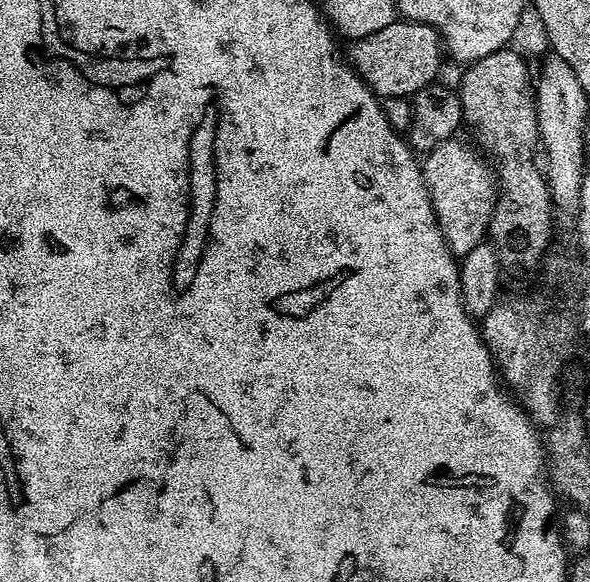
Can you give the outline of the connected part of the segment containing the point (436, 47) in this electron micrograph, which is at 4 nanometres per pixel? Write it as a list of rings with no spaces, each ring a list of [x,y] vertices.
[[[403,18],[393,20],[386,30],[378,30],[378,34],[355,41],[351,48],[350,63],[356,75],[380,98],[415,96],[437,79],[446,56],[442,37],[436,29]]]

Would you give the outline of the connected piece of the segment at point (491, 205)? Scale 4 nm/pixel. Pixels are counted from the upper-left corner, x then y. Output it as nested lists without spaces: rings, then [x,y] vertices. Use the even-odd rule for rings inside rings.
[[[460,139],[444,140],[431,148],[422,160],[424,181],[432,199],[436,221],[440,224],[444,241],[457,258],[463,258],[474,250],[474,246],[485,243],[498,195],[498,180],[493,169],[477,155],[471,143],[468,145]]]

